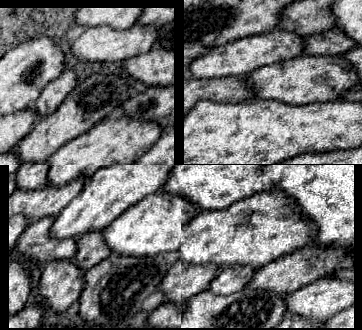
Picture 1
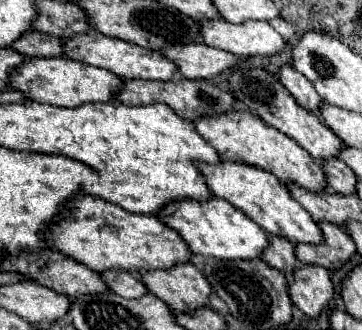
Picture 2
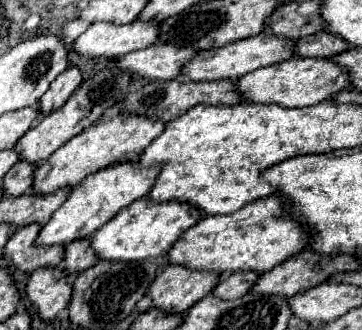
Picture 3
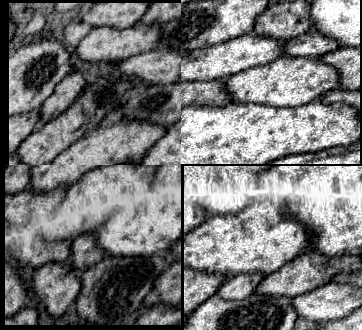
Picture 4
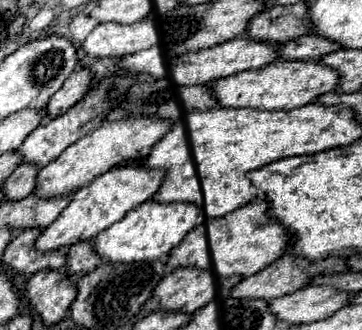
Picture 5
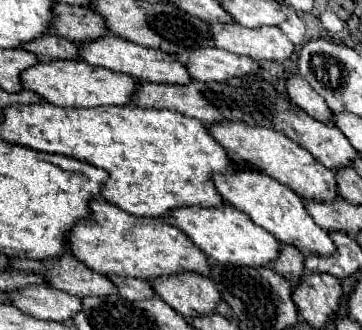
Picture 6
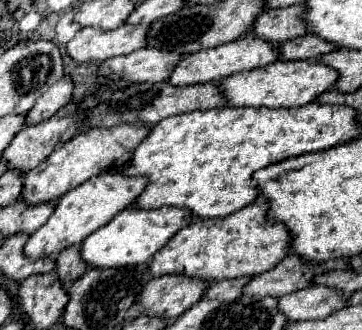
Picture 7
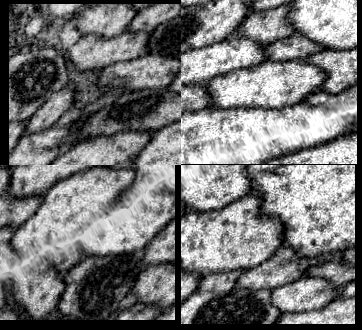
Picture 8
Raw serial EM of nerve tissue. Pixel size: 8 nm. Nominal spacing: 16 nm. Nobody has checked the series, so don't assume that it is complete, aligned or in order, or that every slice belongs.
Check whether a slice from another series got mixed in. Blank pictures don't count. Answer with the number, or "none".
none

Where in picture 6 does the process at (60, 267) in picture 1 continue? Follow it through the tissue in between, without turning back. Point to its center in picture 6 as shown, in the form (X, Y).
(317, 298)

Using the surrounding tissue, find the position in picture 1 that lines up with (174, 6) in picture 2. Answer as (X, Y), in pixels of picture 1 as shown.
(189, 4)

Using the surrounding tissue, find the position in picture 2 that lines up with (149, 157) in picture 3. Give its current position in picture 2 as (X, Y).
(212, 157)

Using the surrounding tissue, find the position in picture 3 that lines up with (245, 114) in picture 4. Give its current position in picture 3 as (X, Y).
(252, 115)

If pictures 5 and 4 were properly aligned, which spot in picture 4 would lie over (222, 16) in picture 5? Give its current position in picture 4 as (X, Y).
(230, 12)

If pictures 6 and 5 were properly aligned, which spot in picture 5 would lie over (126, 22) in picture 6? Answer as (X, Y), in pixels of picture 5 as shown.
(220, 25)

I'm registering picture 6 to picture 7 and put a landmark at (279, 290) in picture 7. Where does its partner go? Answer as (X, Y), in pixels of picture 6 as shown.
(82, 290)

